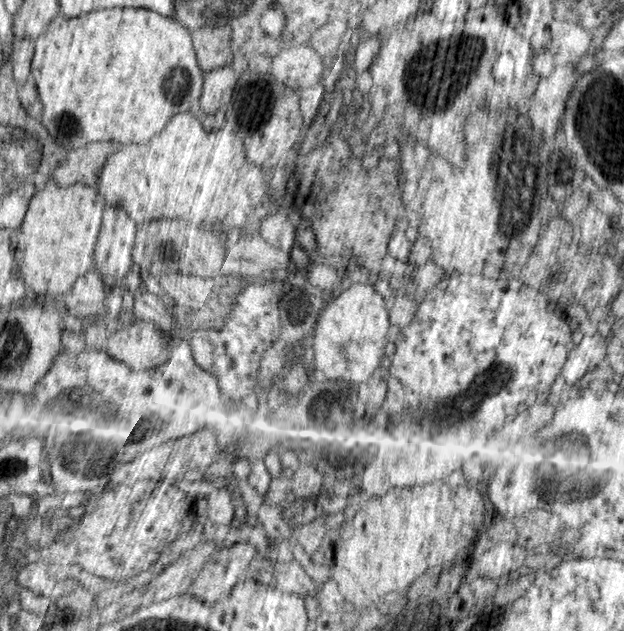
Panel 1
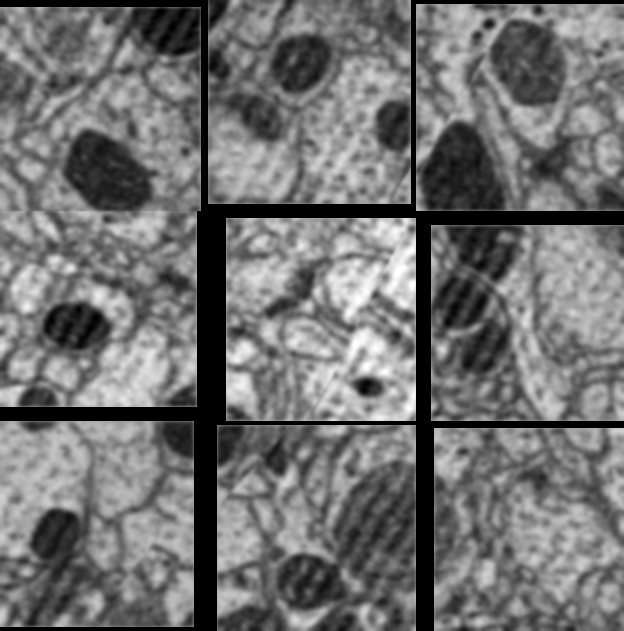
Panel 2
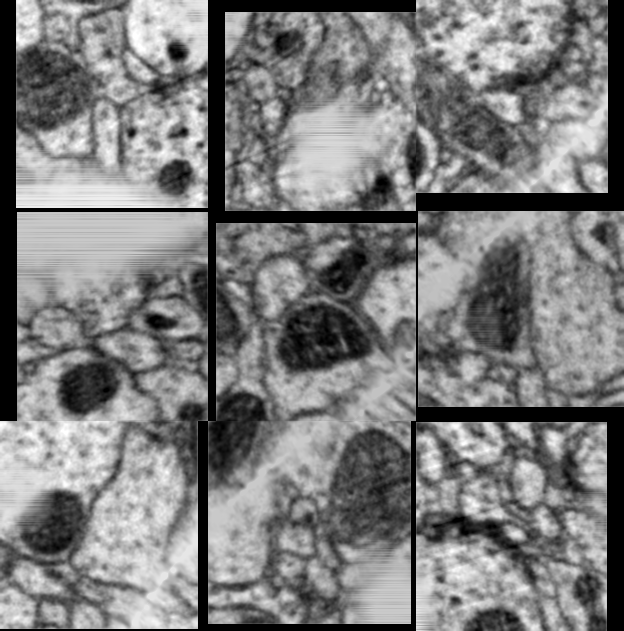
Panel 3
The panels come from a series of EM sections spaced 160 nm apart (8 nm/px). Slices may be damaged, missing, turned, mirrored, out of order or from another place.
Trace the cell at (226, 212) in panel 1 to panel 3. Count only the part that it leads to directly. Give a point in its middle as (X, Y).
(124, 543)

